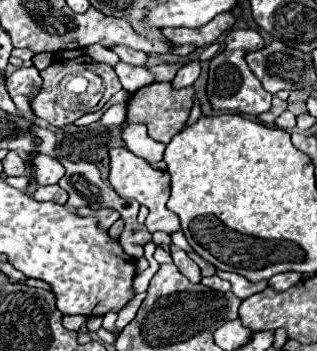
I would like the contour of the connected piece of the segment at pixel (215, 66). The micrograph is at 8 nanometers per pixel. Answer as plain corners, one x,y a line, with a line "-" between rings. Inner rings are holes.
232,30
226,36
226,48
222,54
210,60
208,70
208,98
216,110
230,110
242,112
250,116
258,116
270,110
272,96
262,88
260,80
250,72
244,56
252,50
260,50
264,46
262,36
256,30

